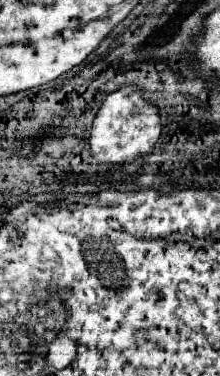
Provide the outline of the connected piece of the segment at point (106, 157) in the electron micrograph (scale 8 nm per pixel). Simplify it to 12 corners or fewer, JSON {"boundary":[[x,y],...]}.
{"boundary":[[135,85],[109,93],[91,129],[93,157],[121,163],[153,149],[157,105]]}

